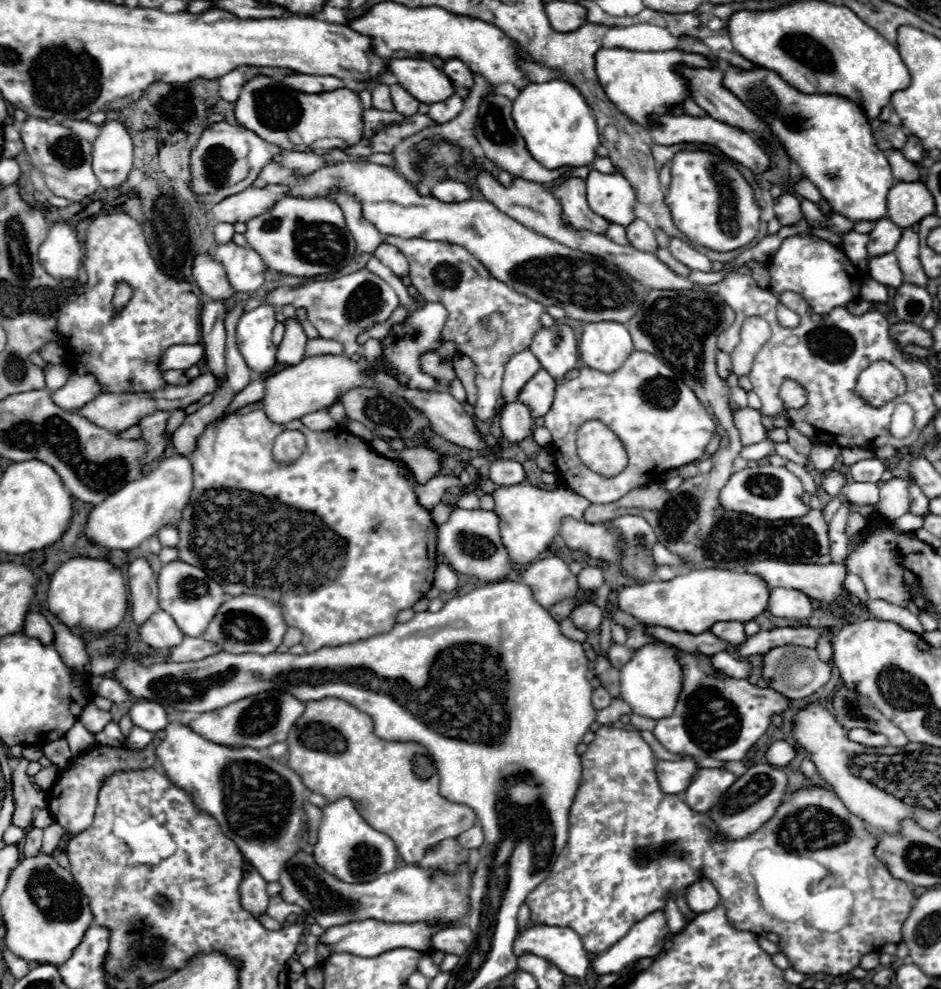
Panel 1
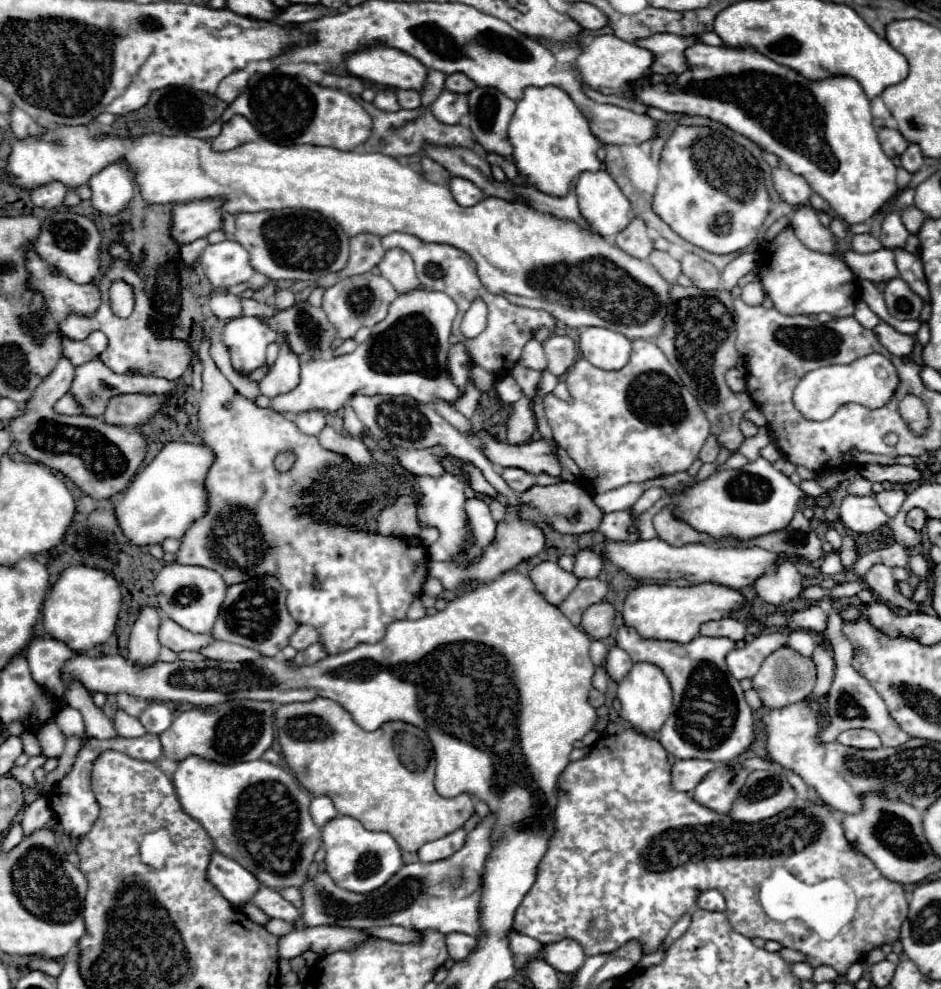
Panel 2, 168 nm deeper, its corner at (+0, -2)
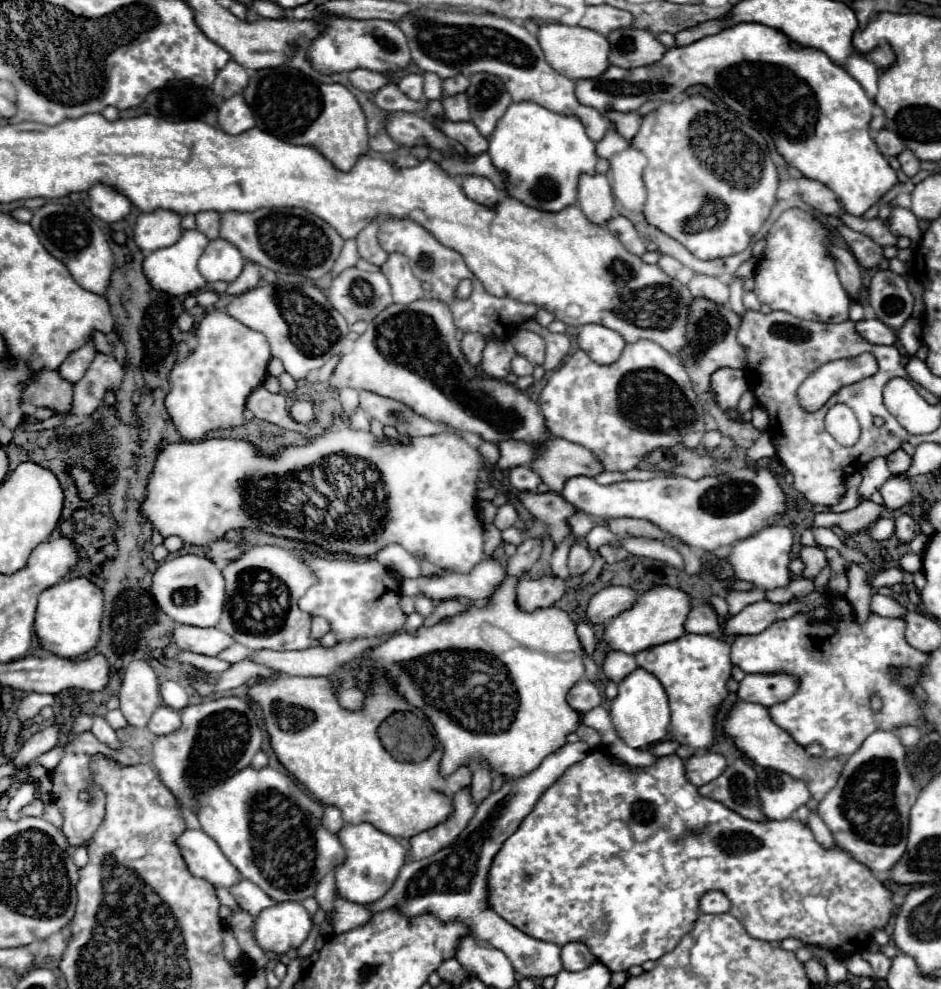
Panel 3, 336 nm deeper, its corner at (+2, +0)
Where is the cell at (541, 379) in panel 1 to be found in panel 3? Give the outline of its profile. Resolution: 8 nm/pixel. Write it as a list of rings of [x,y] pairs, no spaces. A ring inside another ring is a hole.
[[[522,355],[512,357],[512,373],[514,375],[524,377],[524,375],[532,375],[532,371],[534,371],[534,365],[526,357],[522,357]]]

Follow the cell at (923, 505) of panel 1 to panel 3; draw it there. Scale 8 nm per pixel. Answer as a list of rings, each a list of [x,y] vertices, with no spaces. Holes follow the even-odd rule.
[[[900,515],[896,519],[896,537],[902,541],[902,543],[908,543],[912,537],[916,535],[916,523],[912,519],[912,515]]]

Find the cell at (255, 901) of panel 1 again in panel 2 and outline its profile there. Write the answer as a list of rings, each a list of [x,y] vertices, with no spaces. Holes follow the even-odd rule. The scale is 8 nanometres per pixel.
[[[212,851],[212,855],[210,855],[208,881],[232,905],[244,905],[262,887],[248,869],[244,869],[234,859],[228,859],[226,855],[222,855],[218,851]]]

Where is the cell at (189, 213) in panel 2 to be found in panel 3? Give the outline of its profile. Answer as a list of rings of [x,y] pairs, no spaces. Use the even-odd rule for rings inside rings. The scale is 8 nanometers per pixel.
[[[166,209],[140,213],[134,229],[134,241],[144,253],[174,245],[184,233],[182,215]]]

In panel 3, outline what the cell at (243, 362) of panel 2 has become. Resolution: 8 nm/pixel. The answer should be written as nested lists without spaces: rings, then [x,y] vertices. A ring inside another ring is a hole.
[[[220,309],[206,313],[196,333],[198,333],[198,349],[190,353],[184,361],[178,361],[172,367],[172,373],[170,373],[172,389],[170,389],[170,395],[166,397],[166,409],[178,433],[188,441],[198,441],[208,431],[214,431],[214,429],[226,429],[226,427],[236,427],[244,423],[242,413],[244,413],[246,397],[252,389],[256,389],[264,381],[266,367],[270,361],[270,347],[268,347],[266,335],[242,325],[240,321],[232,319]]]

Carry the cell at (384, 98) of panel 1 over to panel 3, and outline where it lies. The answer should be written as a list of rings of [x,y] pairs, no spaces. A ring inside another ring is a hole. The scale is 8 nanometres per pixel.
[[[388,83],[382,89],[378,89],[374,103],[384,111],[406,111],[406,113],[420,113],[428,105],[428,101],[410,101],[394,83]]]

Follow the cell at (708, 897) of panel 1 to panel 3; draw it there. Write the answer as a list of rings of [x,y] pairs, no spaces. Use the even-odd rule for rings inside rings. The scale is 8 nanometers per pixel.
[[[708,891],[700,899],[700,911],[702,913],[726,913],[730,909],[730,901],[722,891]]]

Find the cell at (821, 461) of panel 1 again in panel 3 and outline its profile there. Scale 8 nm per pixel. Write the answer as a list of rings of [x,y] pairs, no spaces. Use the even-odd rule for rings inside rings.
[[[902,449],[890,453],[890,457],[888,457],[888,469],[890,469],[892,475],[904,473],[904,471],[910,467],[910,463],[912,463],[912,459],[910,459]]]

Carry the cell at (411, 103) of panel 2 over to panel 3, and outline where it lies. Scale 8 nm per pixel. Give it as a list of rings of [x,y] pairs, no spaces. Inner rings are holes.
[[[410,73],[410,75],[406,75],[406,77],[402,77],[402,79],[398,81],[398,89],[400,89],[406,97],[410,97],[410,99],[414,99],[414,101],[422,101],[422,99],[424,99],[422,83],[424,83],[422,75]]]

